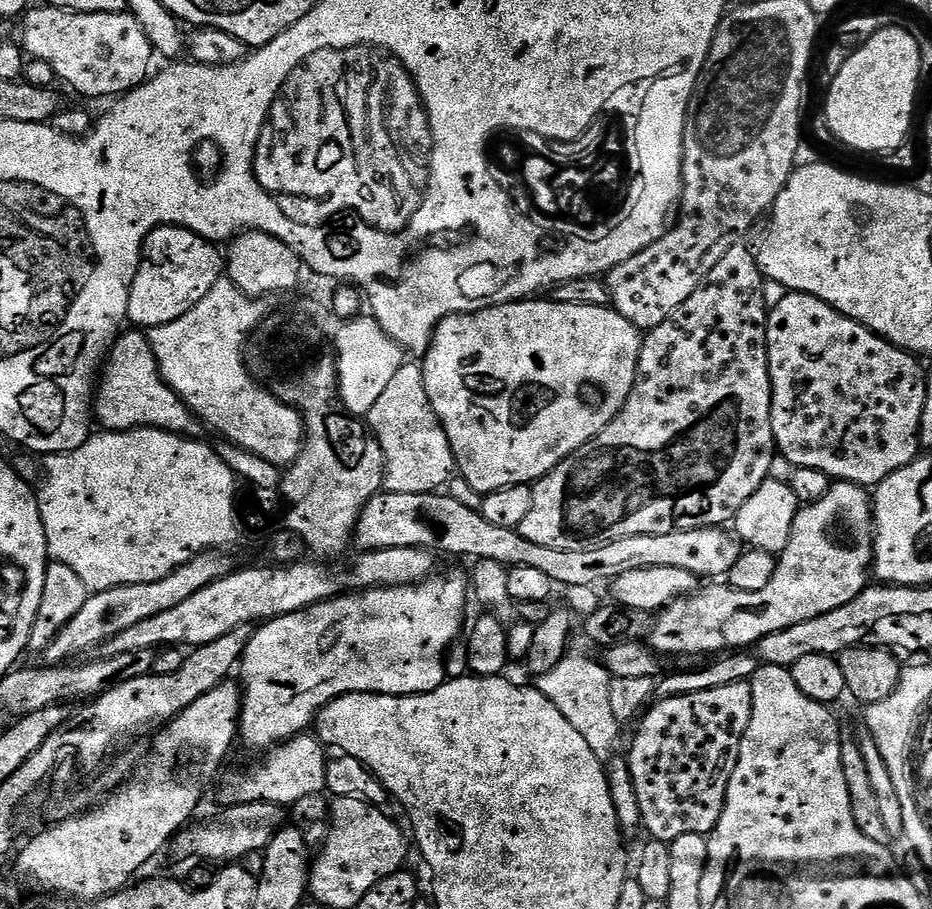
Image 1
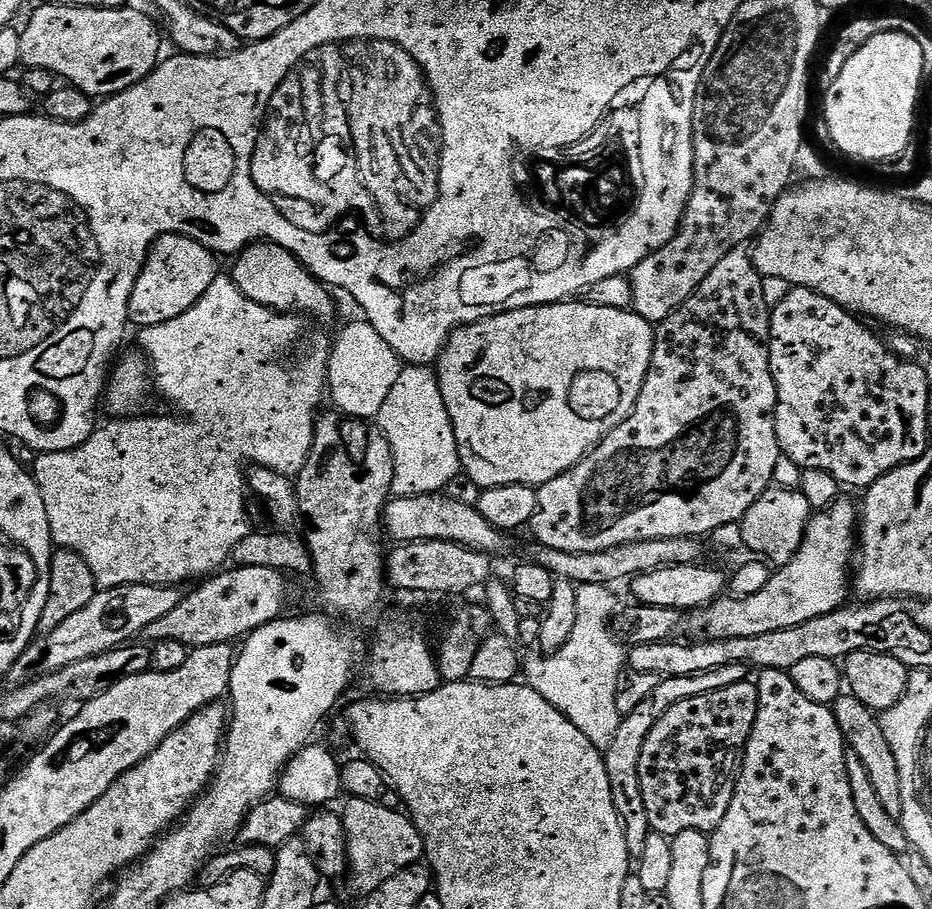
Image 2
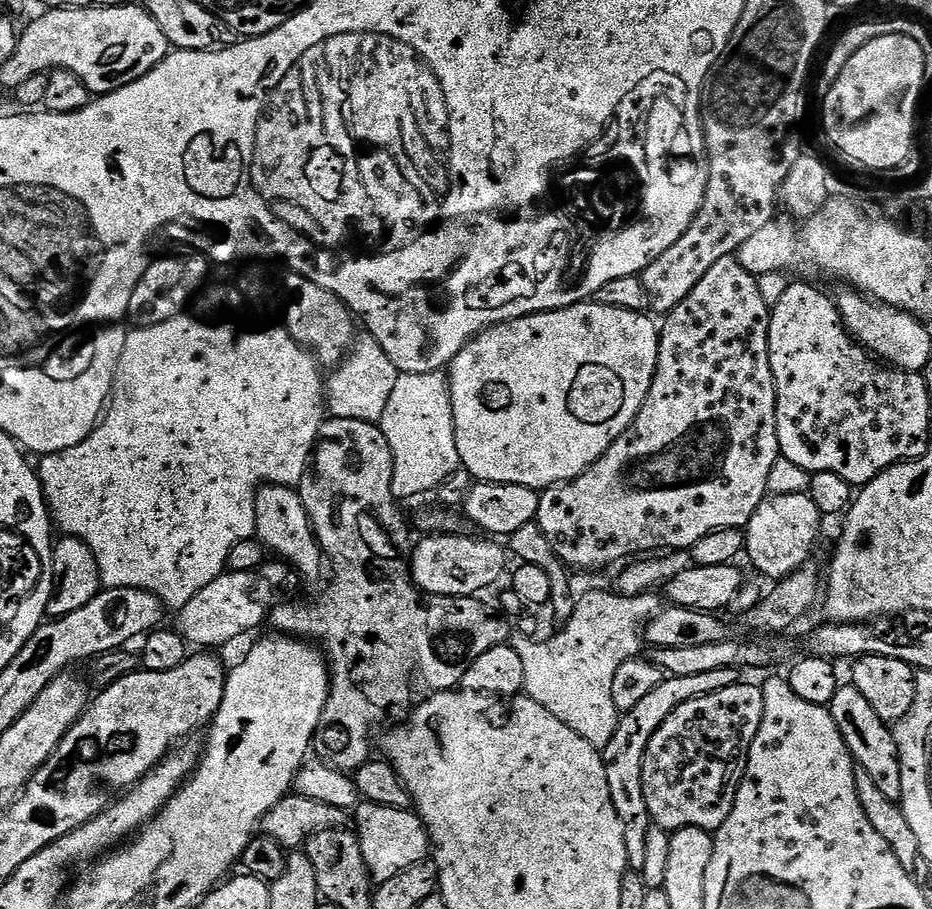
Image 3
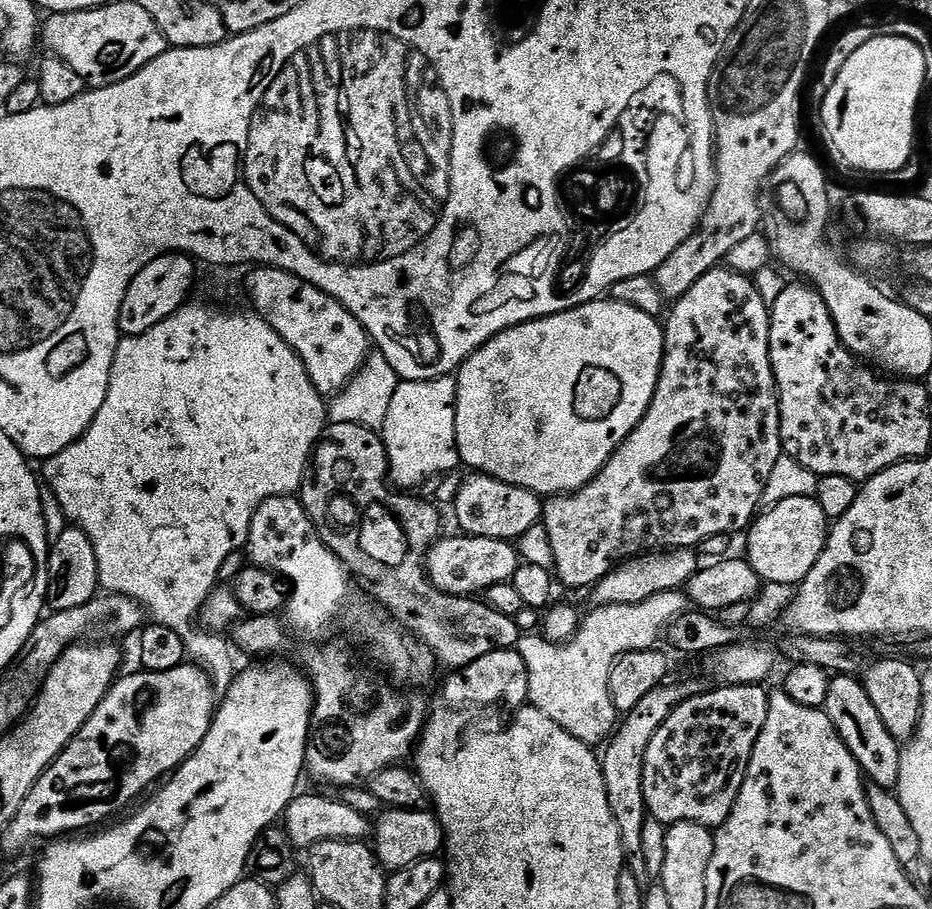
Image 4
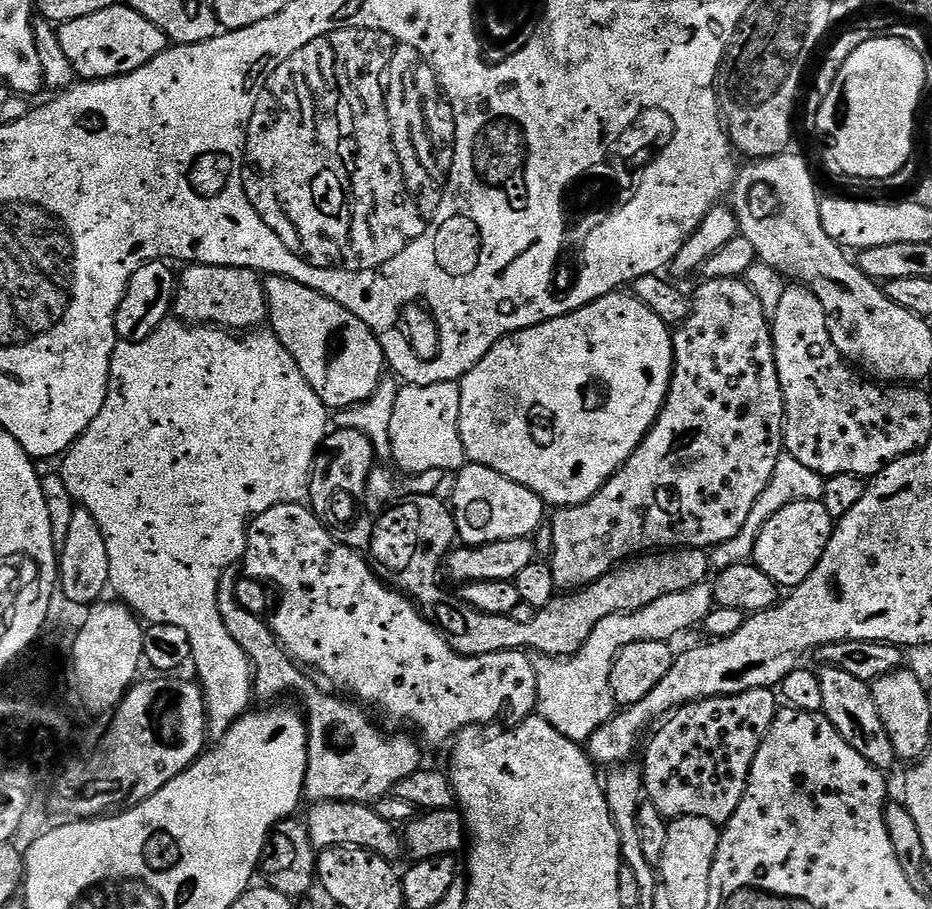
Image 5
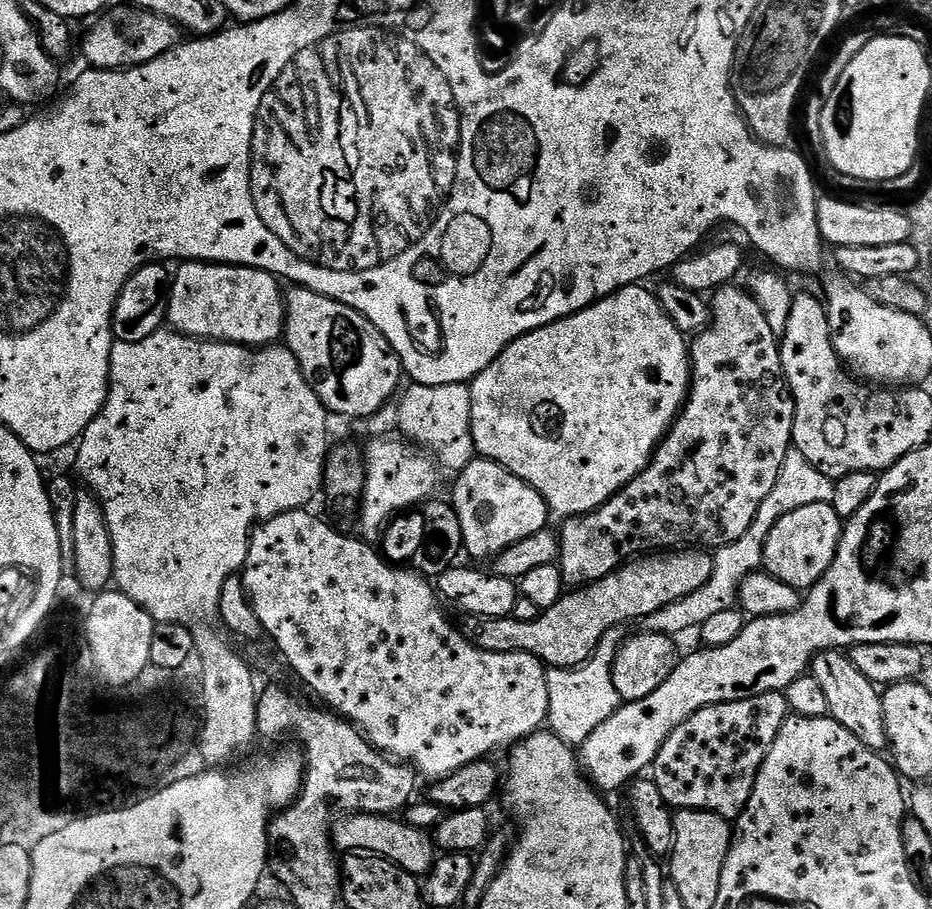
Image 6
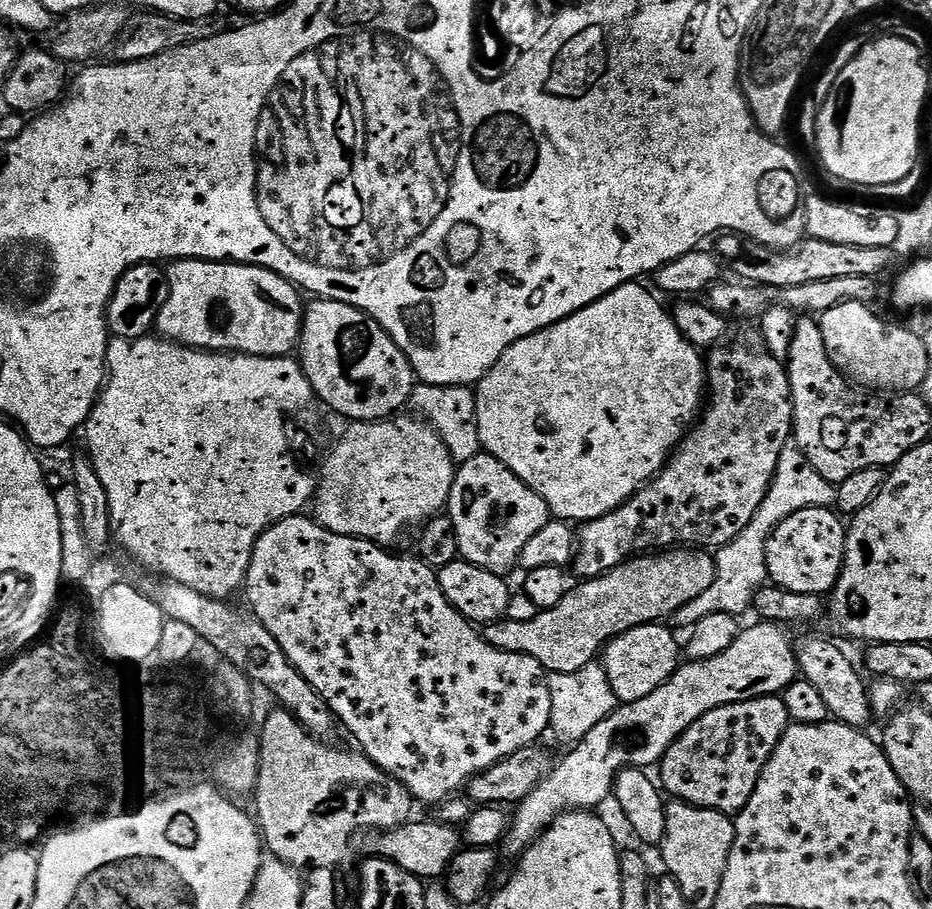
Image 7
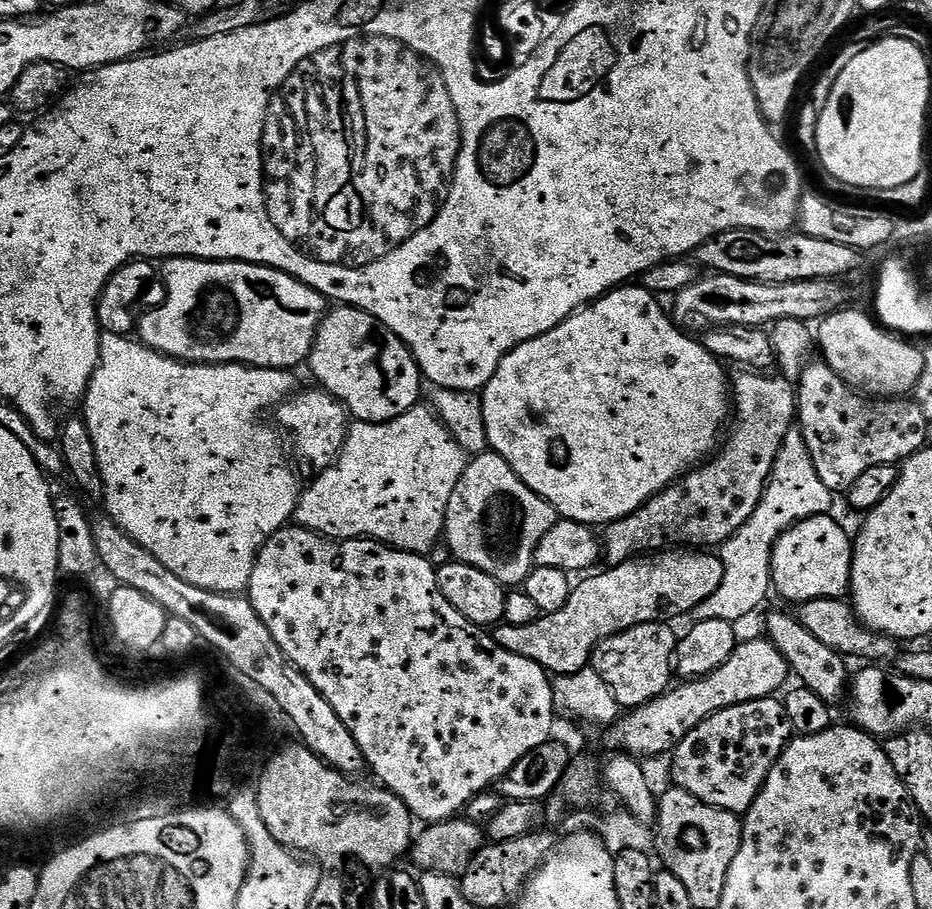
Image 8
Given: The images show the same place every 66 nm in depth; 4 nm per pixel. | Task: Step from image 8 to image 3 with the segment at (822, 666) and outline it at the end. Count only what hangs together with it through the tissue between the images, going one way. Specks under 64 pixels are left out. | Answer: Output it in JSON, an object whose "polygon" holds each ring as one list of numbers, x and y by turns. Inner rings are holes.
{"polygon":[[850,682,837,687,834,698,827,704,828,712,834,718,834,726,838,726,838,734,842,734,842,742,846,742,848,752,858,765,859,771,870,774,871,780,878,786,886,798,899,801,902,794,902,768,898,758,898,746,889,721,878,718,878,713,866,702,866,697,858,694,858,690]]}

